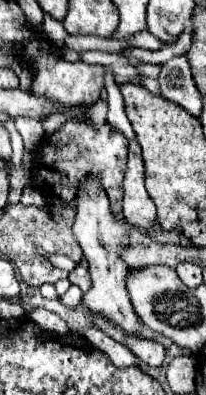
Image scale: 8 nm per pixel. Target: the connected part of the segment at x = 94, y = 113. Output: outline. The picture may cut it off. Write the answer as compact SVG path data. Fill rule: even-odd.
M100 99L98 103L90 105L90 113L86 117L98 127L98 125L102 125L106 121L106 111L108 111L108 105L106 105L106 101Z

